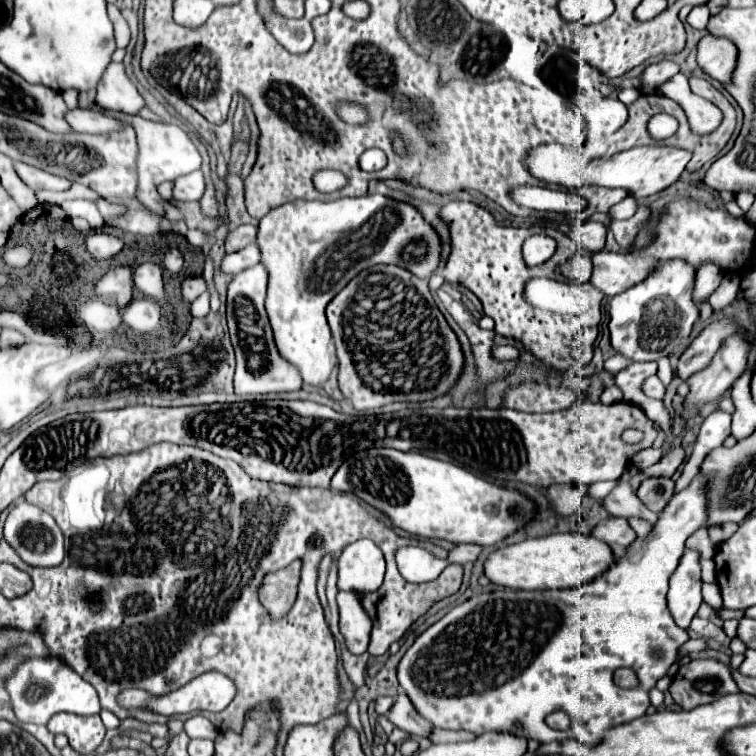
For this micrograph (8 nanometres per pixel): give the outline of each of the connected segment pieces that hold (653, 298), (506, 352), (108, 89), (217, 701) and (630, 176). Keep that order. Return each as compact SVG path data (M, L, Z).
M666 260L648 272L648 278L610 300L610 340L616 352L634 362L660 360L672 348L688 340L694 322L700 316L694 302L696 270L686 260Z
M514 345L495 346L493 356L496 360L516 360L521 352L520 348Z
M112 62L106 68L98 84L96 104L100 104L104 110L120 110L132 116L136 116L142 108L146 108L146 102L142 94L136 90L136 84L126 74L124 64L116 62Z
M210 670L210 672L204 672L204 674L200 674L198 678L190 680L190 682L188 682L186 686L182 686L180 690L170 692L170 694L160 696L160 698L148 696L144 690L136 690L136 688L134 688L134 690L124 690L124 692L120 694L120 704L126 706L126 708L148 706L148 708L152 708L154 712L158 712L158 714L166 714L166 716L184 714L184 712L196 712L196 710L220 712L220 710L224 710L224 708L232 702L234 694L236 694L236 686L234 686L234 682L232 682L226 674L222 674L222 672L218 672L218 670Z
M546 144L538 146L532 150L526 158L528 170L532 176L558 184L558 186L568 186L568 188L582 188L588 184L598 184L598 186L608 186L608 188L624 188L628 190L634 198L646 198L652 194L662 192L664 188L672 186L680 174L684 172L688 160L692 154L688 150L680 148L668 148L668 146L638 146L626 152L620 152L612 158L602 158L602 160L586 160L582 154L574 152L572 148L564 148L560 144Z

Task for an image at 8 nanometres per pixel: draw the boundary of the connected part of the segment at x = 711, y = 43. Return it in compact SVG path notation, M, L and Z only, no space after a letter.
M704 36L698 42L698 66L714 80L728 82L732 68L736 66L736 46L724 38Z

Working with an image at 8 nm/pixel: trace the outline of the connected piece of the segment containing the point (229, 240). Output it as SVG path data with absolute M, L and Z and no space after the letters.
M244 224L244 226L236 226L230 230L230 234L226 236L226 252L238 252L242 248L246 248L248 244L252 244L256 240L256 226Z

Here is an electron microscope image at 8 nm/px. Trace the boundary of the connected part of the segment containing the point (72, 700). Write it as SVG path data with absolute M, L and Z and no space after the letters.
M34 658L22 664L12 678L5 683L6 690L12 698L14 714L20 722L32 722L32 720L48 720L56 712L74 712L74 714L98 714L100 702L96 690L84 682L72 668L66 664L60 664L60 660L48 660L48 658Z

